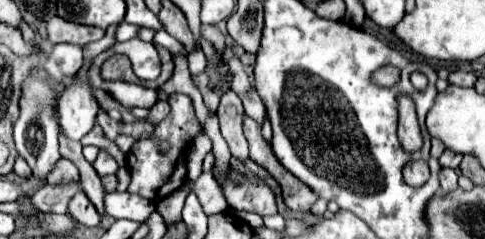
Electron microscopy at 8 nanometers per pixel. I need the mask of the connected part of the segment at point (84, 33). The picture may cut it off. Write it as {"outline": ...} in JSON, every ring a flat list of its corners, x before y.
{"outline":[[53,17,47,23,47,35,51,43,77,43,83,47,91,41,101,39,105,31,99,27,87,27,87,25,65,21,61,17]]}

